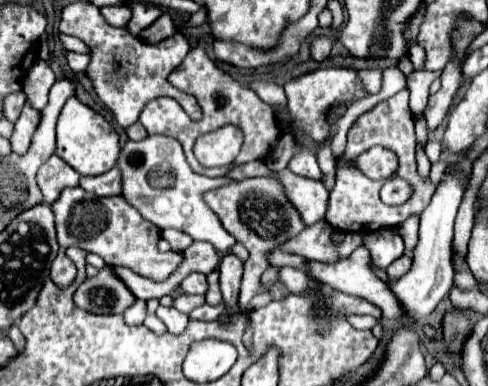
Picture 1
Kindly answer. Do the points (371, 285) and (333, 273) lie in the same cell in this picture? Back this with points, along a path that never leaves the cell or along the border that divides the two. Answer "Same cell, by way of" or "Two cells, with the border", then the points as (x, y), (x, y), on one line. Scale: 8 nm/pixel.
Same cell, by way of (351, 278)

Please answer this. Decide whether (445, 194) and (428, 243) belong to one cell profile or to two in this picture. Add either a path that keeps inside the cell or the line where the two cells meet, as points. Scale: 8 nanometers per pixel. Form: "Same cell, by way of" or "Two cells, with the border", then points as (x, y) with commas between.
Same cell, by way of (433, 219)

